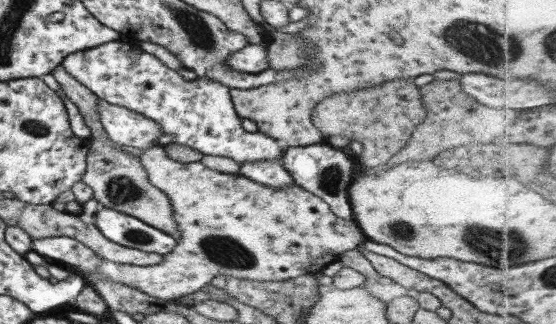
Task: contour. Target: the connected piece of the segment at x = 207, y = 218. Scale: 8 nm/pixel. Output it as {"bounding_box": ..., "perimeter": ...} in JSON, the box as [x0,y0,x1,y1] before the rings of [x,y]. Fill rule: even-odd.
{"bounding_box":[84,143,362,300],"perimeter":[[[161,143],[139,149],[139,152],[141,155],[138,158],[149,184],[164,192],[171,203],[179,239],[171,252],[162,256],[162,262],[152,267],[135,267],[98,258],[96,270],[84,274],[84,282],[89,286],[97,281],[108,281],[145,292],[153,298],[176,300],[179,296],[199,291],[215,276],[231,276],[253,282],[281,282],[308,273],[317,274],[329,263],[338,261],[344,252],[357,248],[362,240],[360,228],[352,218],[345,220],[335,216],[325,201],[297,184],[277,190],[239,174],[215,172],[199,161],[181,164],[165,154]]]}

